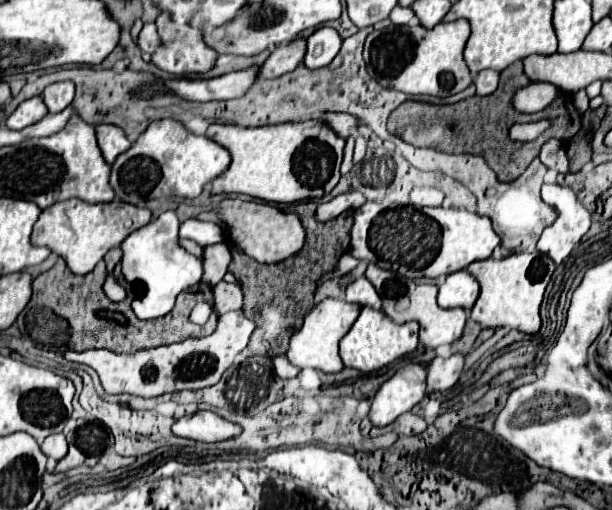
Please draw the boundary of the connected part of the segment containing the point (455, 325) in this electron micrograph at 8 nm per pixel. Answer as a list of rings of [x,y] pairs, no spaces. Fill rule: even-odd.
[[[369,264],[365,270],[365,278],[371,280],[371,284],[375,286],[375,290],[379,292],[381,300],[383,300],[383,312],[387,316],[391,316],[397,324],[405,324],[407,320],[417,320],[421,330],[419,330],[419,340],[423,346],[427,348],[437,348],[441,344],[451,344],[457,338],[461,338],[465,322],[467,322],[467,314],[463,308],[451,308],[451,310],[443,310],[437,306],[437,286],[435,284],[415,284],[409,278],[397,276],[395,272],[383,270],[375,264]]]

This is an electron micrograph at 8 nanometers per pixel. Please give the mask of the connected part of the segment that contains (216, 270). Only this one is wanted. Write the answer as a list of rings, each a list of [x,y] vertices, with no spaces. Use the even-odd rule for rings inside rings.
[[[225,242],[211,244],[205,248],[203,258],[203,282],[209,286],[215,286],[219,280],[223,280],[223,274],[227,272],[227,266],[231,262],[231,250]]]

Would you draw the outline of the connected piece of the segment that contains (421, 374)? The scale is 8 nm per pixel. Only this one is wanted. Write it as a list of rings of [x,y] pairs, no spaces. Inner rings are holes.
[[[407,364],[385,380],[371,400],[369,420],[373,426],[387,426],[401,414],[409,412],[425,396],[427,368]]]

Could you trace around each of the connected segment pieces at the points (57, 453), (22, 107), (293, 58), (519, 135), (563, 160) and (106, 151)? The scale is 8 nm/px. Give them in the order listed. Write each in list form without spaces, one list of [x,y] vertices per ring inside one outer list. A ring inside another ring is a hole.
[[[51,434],[41,442],[41,450],[49,460],[57,462],[67,454],[67,440],[63,434]]]
[[[35,96],[35,98],[29,98],[29,100],[21,102],[17,106],[17,110],[11,116],[7,116],[5,124],[11,130],[23,130],[25,126],[31,126],[31,124],[39,122],[43,116],[47,116],[47,106],[43,104],[41,96]]]
[[[295,38],[291,44],[283,44],[277,46],[271,56],[267,58],[267,62],[261,66],[261,78],[277,78],[285,72],[295,70],[303,58],[305,58],[305,46],[307,40],[305,38]]]
[[[547,120],[531,122],[531,124],[515,124],[515,126],[511,128],[511,138],[513,138],[513,140],[521,140],[521,142],[535,140],[547,126],[549,126]]]
[[[549,140],[541,146],[539,160],[557,172],[569,172],[569,160],[565,154],[565,144],[561,140]]]
[[[97,124],[97,140],[99,140],[99,148],[103,152],[105,162],[109,164],[131,146],[125,132],[113,124]]]

